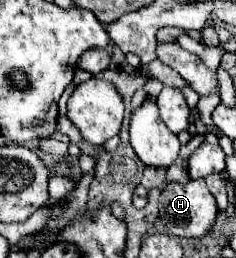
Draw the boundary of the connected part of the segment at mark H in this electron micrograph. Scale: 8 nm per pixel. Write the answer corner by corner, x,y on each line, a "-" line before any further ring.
196,179
188,183
164,183
160,193
160,221
166,225
170,235
200,239
214,225
216,213
218,213
216,199
208,191
204,179

